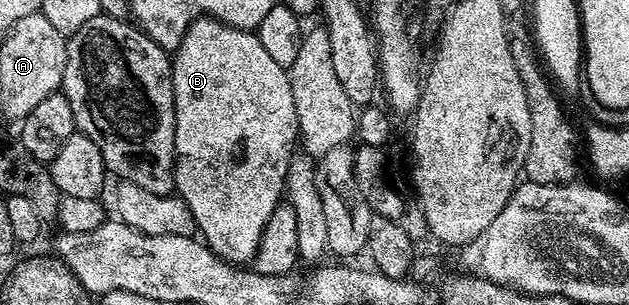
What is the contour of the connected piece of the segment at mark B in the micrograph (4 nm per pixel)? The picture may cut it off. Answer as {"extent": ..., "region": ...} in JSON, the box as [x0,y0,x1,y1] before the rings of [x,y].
{"extent":[172,18,300,266],"region":[[[201,18],[192,21],[188,25],[186,34],[182,38],[179,48],[175,49],[172,61],[172,85],[174,86],[174,114],[176,125],[174,126],[174,146],[176,147],[176,186],[175,191],[189,207],[196,223],[199,235],[214,254],[218,255],[227,264],[244,266],[255,261],[256,251],[260,245],[262,234],[274,214],[274,210],[282,202],[286,187],[286,170],[290,166],[292,153],[297,151],[300,139],[300,127],[298,126],[298,114],[294,110],[294,94],[290,94],[290,82],[285,68],[270,58],[257,33],[247,28],[235,28],[224,24],[221,20]]]}

